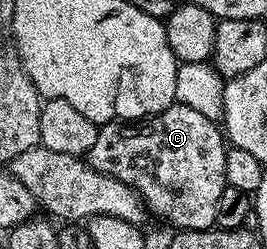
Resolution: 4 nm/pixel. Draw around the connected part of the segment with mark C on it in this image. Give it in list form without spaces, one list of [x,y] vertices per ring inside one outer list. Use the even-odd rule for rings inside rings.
[[[174,104],[144,120],[114,120],[104,123],[97,131],[95,144],[91,144],[87,161],[99,173],[130,186],[140,195],[150,215],[158,214],[163,221],[170,222],[173,228],[212,230],[215,226],[215,203],[227,185],[226,149],[227,139],[222,127],[214,119],[203,116],[203,112],[195,112],[195,108]]]

